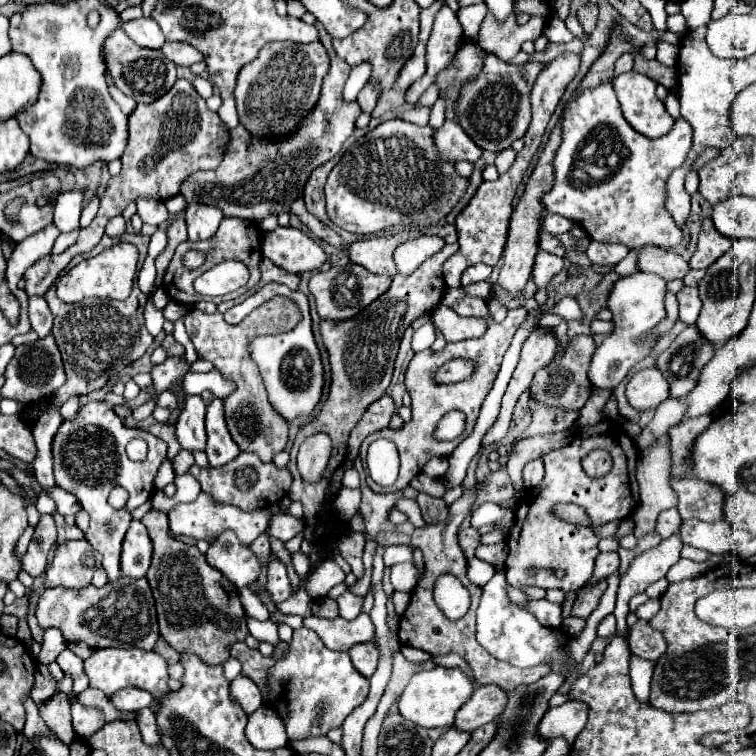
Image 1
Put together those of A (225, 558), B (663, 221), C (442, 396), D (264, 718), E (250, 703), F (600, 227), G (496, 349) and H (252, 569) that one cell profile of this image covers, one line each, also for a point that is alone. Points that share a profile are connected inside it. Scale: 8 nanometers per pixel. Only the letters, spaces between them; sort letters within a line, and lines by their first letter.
A H
B F
C G
D
E

